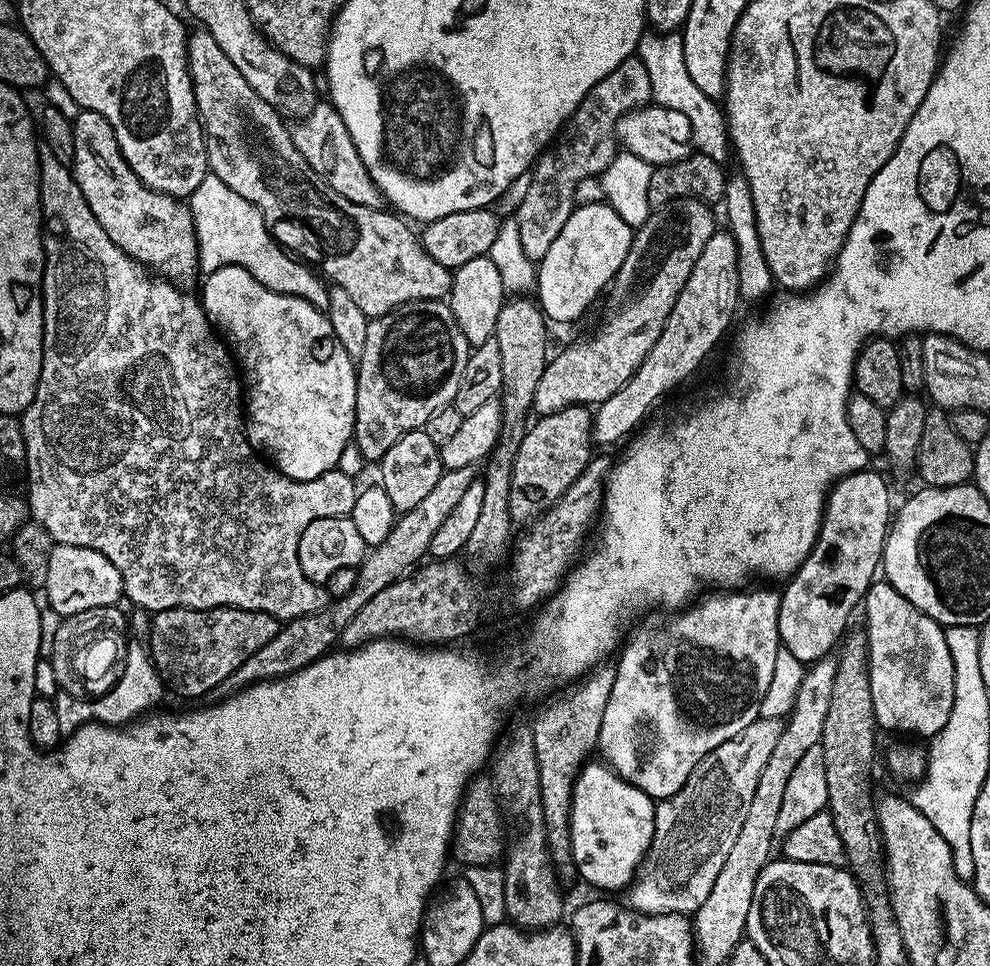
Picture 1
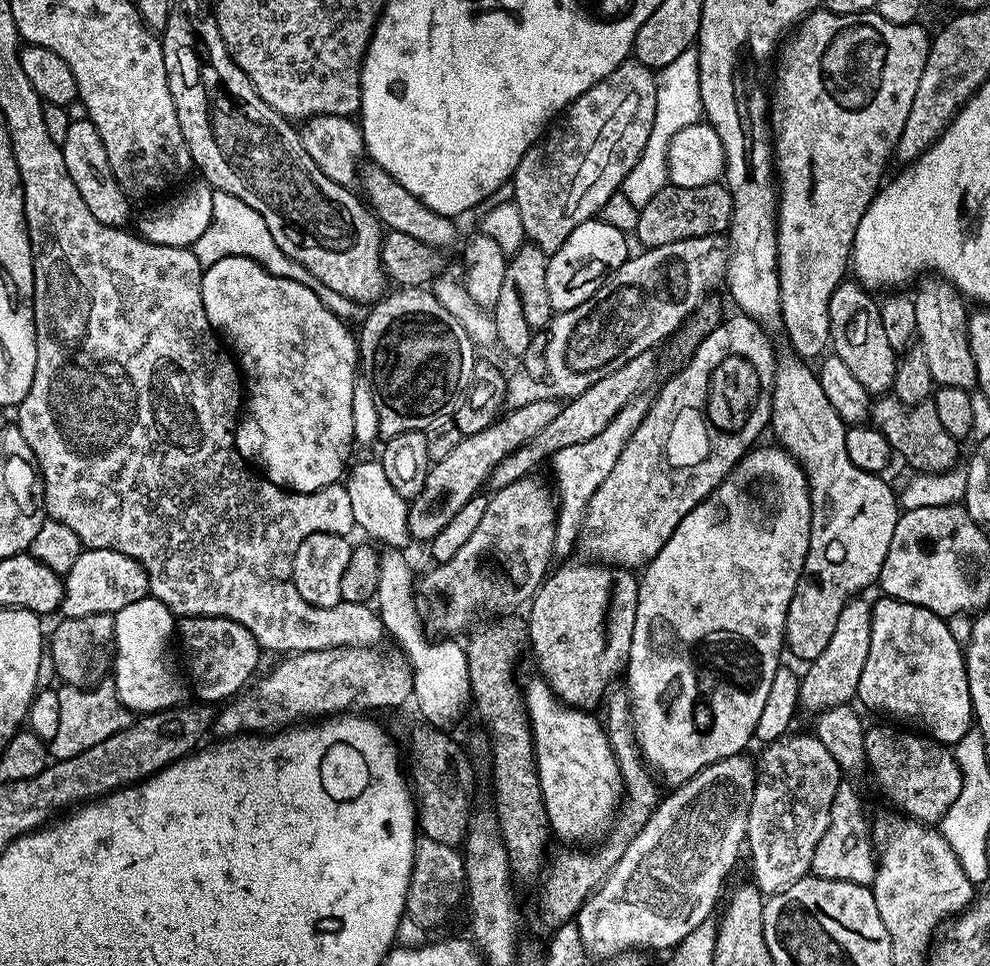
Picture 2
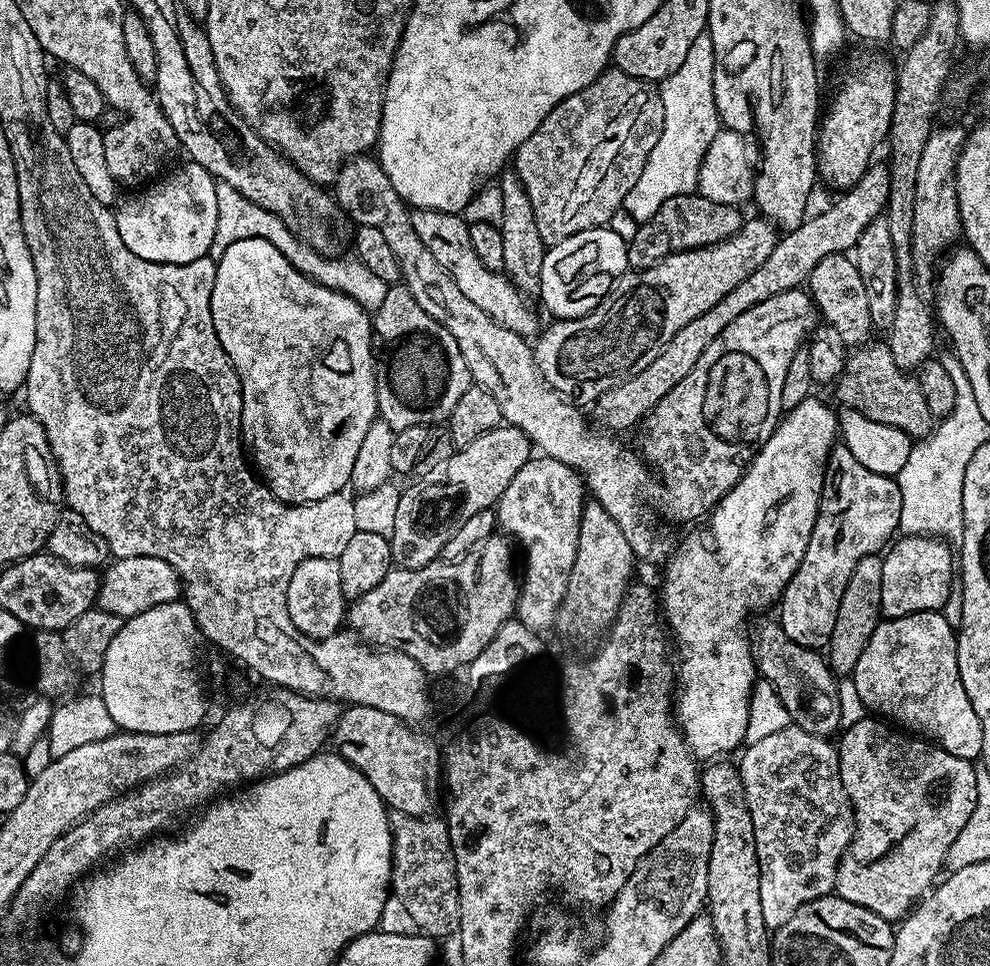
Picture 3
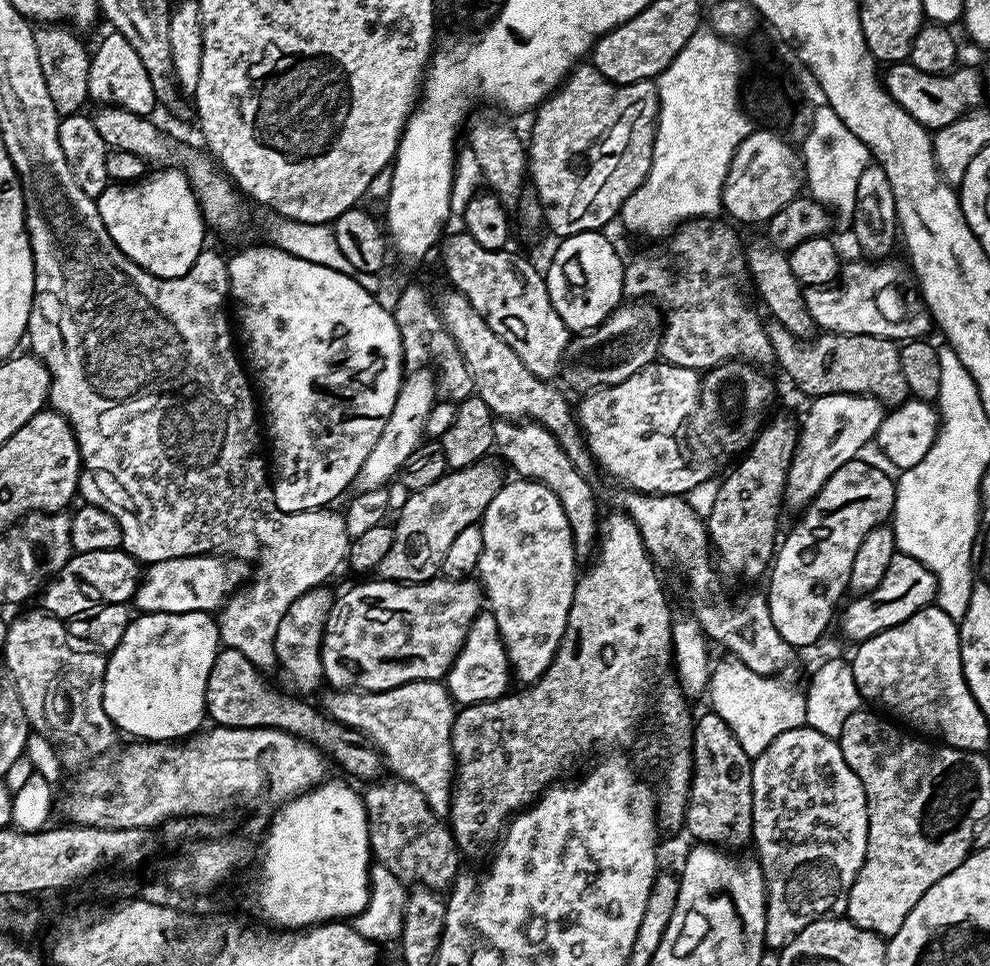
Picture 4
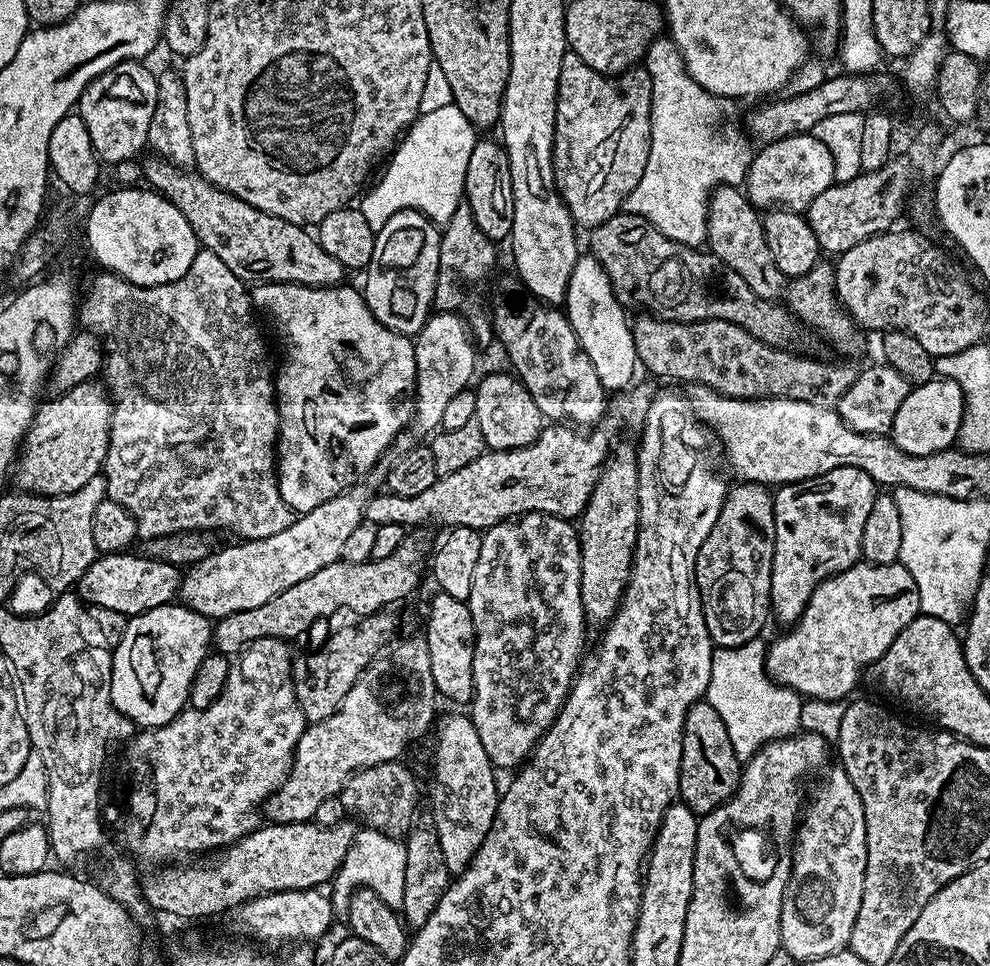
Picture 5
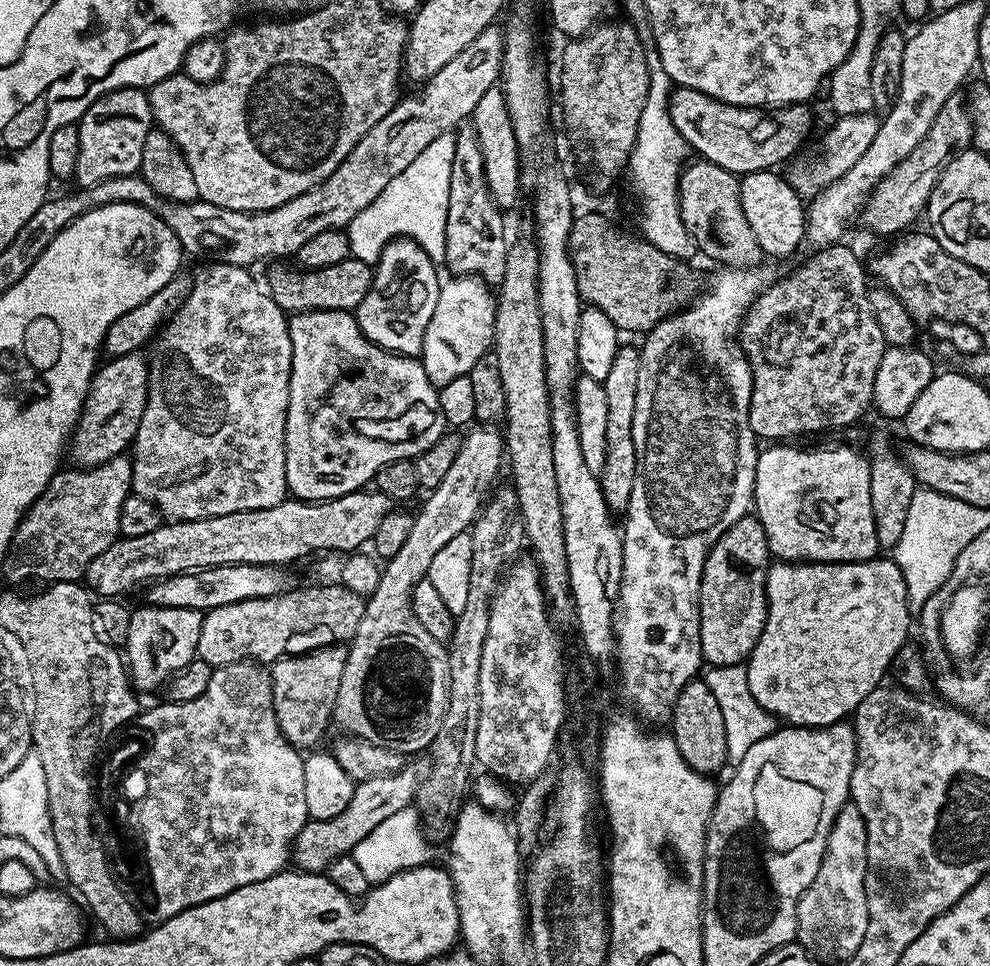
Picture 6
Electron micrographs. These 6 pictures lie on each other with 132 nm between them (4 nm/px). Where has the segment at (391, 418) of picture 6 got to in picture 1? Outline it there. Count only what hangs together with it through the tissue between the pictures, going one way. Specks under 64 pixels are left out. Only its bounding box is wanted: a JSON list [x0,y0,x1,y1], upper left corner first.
[203,264,356,480]

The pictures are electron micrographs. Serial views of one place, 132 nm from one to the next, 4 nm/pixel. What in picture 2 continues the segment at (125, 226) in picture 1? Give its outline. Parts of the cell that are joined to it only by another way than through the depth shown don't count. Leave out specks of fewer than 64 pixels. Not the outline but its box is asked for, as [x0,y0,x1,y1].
[62,120,130,228]

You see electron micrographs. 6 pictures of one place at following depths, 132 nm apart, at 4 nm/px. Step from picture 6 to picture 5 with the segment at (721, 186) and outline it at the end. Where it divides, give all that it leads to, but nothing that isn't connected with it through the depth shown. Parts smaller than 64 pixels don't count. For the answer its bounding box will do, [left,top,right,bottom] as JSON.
[706,187,786,301]

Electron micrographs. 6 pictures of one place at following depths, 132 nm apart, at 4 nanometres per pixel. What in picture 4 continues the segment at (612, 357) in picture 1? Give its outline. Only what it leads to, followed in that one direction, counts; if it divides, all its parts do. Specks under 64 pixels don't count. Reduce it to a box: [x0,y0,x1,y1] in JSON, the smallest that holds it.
[378,458,506,584]

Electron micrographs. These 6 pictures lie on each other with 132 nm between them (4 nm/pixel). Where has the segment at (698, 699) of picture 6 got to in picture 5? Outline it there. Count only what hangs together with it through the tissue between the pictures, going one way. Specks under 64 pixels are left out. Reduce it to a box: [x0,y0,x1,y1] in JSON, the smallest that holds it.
[679,698,742,814]

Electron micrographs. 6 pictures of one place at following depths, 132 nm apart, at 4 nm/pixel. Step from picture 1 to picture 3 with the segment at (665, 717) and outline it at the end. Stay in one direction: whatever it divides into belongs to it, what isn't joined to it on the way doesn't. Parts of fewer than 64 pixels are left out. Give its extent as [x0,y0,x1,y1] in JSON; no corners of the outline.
[658,395,838,762]

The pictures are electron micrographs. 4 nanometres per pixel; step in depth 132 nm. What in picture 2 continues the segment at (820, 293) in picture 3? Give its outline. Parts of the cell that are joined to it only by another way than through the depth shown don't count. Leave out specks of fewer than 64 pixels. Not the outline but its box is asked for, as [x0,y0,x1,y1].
[828,278,898,398]

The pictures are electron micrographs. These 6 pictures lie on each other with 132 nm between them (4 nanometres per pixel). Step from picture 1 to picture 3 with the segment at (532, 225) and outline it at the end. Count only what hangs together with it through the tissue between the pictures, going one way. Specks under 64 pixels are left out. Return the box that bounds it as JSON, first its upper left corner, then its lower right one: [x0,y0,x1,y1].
[514,66,664,246]

